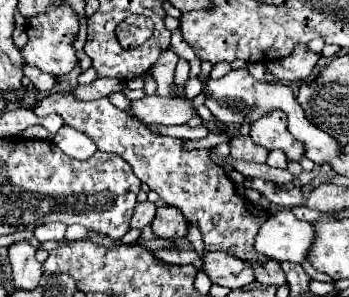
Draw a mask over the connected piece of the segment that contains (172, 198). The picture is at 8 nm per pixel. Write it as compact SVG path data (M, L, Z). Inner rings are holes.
M55 92L39 102L35 114L59 114L65 124L73 126L79 132L85 132L97 144L99 150L119 154L123 160L127 160L133 166L135 176L143 184L157 192L165 204L179 208L189 222L199 226L205 250L221 250L251 262L269 260L255 252L253 242L259 226L271 214L255 208L249 200L245 202L237 196L235 184L225 176L225 170L209 158L209 150L185 152L181 148L183 140L153 134L139 120L115 108L107 98L81 102L71 92Z

